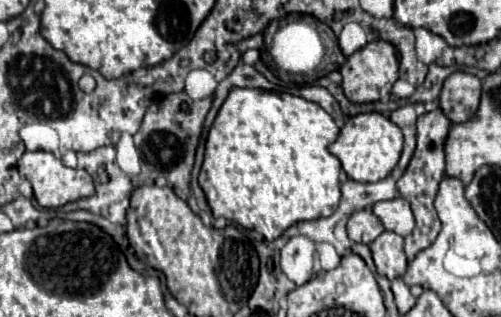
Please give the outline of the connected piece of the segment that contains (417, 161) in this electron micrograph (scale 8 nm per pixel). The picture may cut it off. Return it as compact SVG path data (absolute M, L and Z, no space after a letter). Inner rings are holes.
M436 108L432 112L424 112L418 118L418 134L416 134L418 142L416 142L414 156L412 156L406 172L402 174L402 178L396 184L400 196L410 200L412 212L414 212L414 218L416 218L416 226L414 226L412 234L406 236L406 256L408 256L408 260L412 260L416 256L416 252L428 248L440 232L440 220L436 216L436 210L434 210L432 202L434 202L434 196L438 192L438 184L444 176L444 142L446 142L446 136L448 136L450 128L452 128L452 122L446 118L446 114L440 108Z

